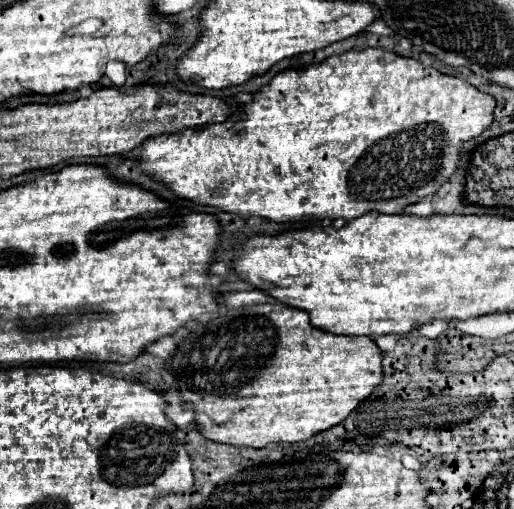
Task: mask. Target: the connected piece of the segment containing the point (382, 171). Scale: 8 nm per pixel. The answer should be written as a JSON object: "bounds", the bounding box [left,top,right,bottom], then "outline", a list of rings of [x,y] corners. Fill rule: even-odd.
{"bounds":[140,48,496,224],"outline":[[[366,48],[366,50],[350,50],[340,56],[330,56],[320,64],[310,64],[304,68],[290,68],[274,76],[274,80],[264,86],[260,92],[254,94],[254,100],[250,104],[240,106],[234,114],[228,116],[228,120],[204,128],[188,128],[184,132],[172,132],[172,134],[160,134],[144,142],[144,150],[140,154],[142,170],[148,172],[152,178],[162,180],[166,186],[174,190],[176,196],[194,200],[196,204],[204,206],[216,206],[226,212],[242,214],[242,216],[260,216],[274,222],[290,222],[290,224],[302,224],[302,222],[320,222],[320,220],[338,220],[350,222],[366,212],[382,212],[382,214],[404,214],[408,206],[416,204],[418,200],[426,196],[434,196],[438,188],[448,182],[448,178],[458,170],[460,164],[460,148],[464,142],[480,136],[488,126],[492,126],[494,120],[494,108],[496,102],[492,96],[480,92],[472,84],[468,84],[462,78],[448,76],[438,72],[432,66],[424,66],[422,62],[406,56],[398,56],[384,48]]]}

